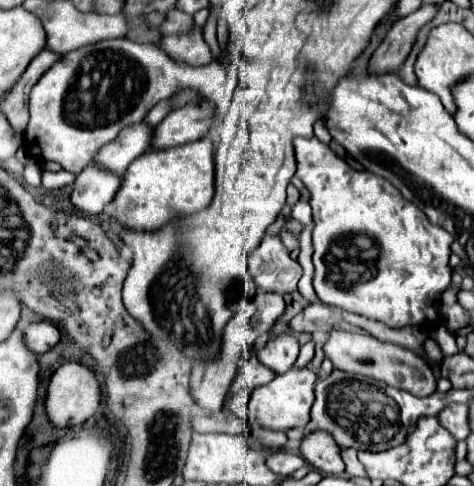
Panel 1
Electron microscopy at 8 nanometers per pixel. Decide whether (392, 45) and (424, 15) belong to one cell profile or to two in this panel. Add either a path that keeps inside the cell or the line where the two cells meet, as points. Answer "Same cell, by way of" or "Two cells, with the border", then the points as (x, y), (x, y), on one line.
Same cell, by way of (397, 44)

